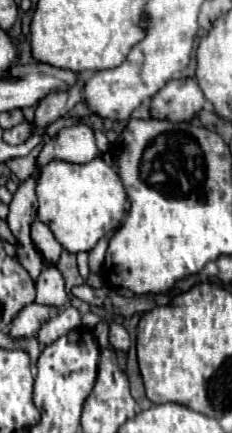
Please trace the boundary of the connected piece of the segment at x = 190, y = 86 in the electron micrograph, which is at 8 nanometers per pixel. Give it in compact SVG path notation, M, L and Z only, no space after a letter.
M193 79L169 81L149 101L149 113L153 119L165 121L189 121L205 103L203 91Z

